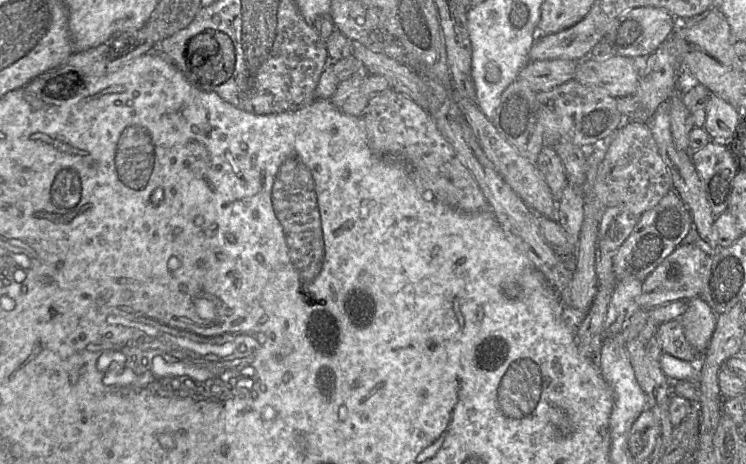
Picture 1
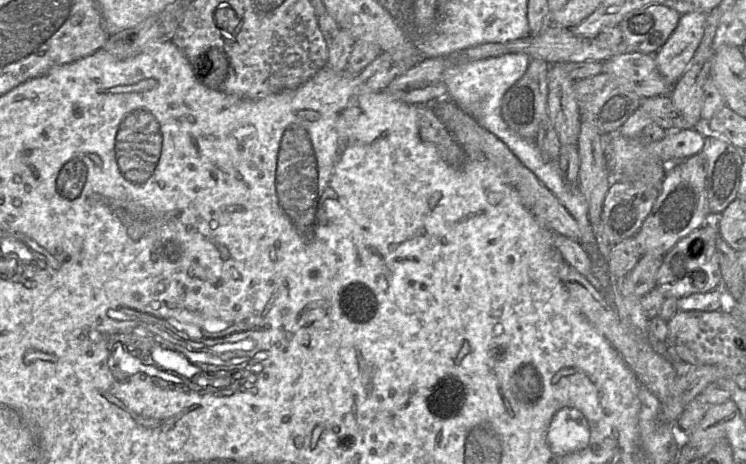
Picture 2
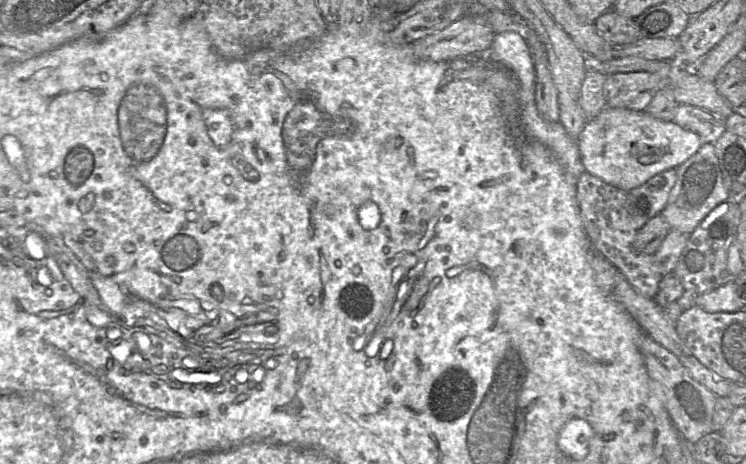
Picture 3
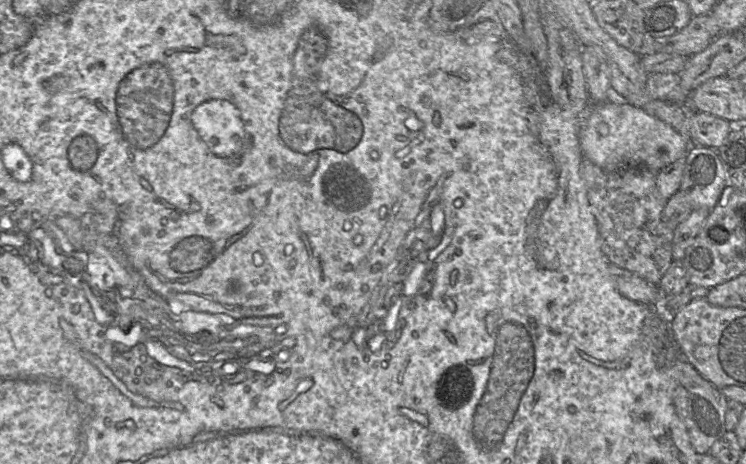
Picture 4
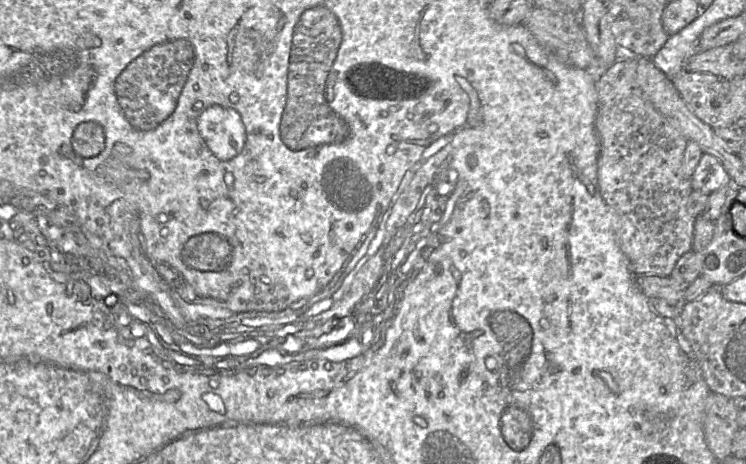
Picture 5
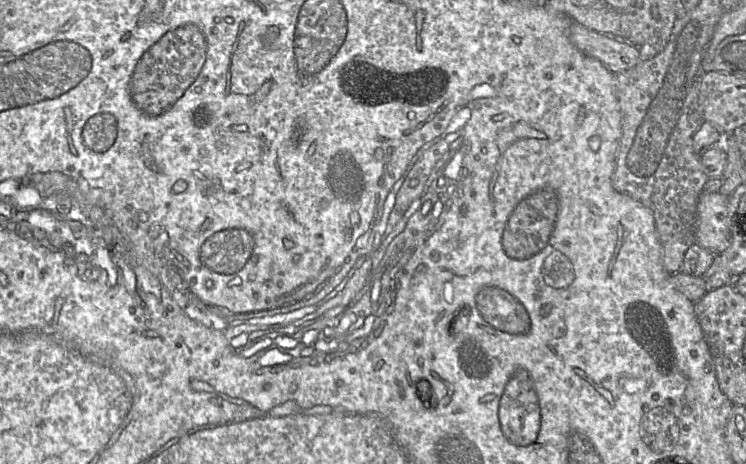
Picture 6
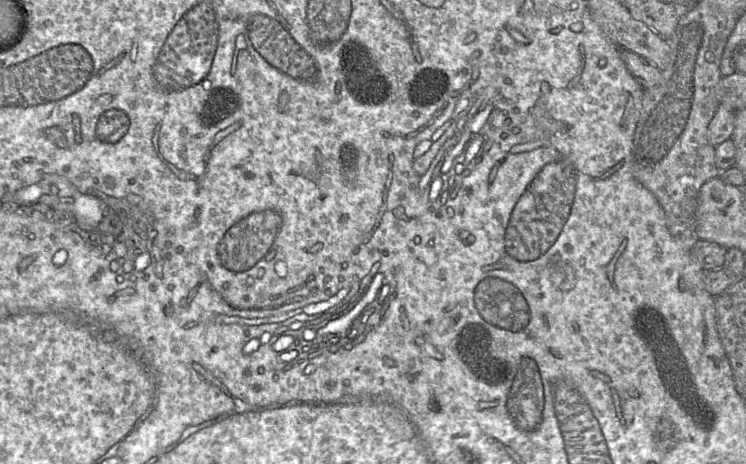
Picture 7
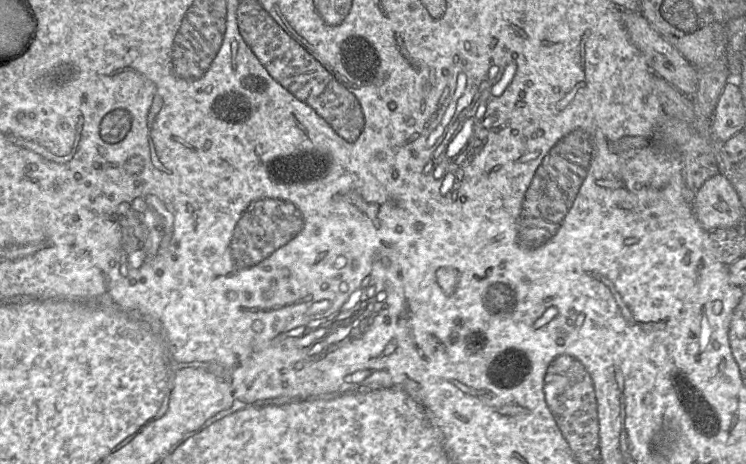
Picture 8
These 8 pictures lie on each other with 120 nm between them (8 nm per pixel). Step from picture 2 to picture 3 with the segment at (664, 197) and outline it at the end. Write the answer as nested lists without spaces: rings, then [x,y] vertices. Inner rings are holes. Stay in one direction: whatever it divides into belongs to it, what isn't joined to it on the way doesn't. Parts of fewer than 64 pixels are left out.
[[[713,144],[700,146],[693,156],[676,168],[676,172],[676,182],[660,214],[663,215],[672,230],[690,234],[710,211],[726,202],[728,197]]]

